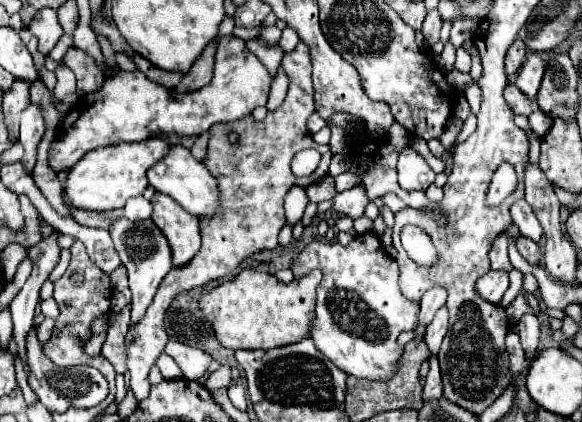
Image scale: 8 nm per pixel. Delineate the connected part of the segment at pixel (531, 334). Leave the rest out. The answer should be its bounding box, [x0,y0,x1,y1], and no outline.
[518,314,540,362]

